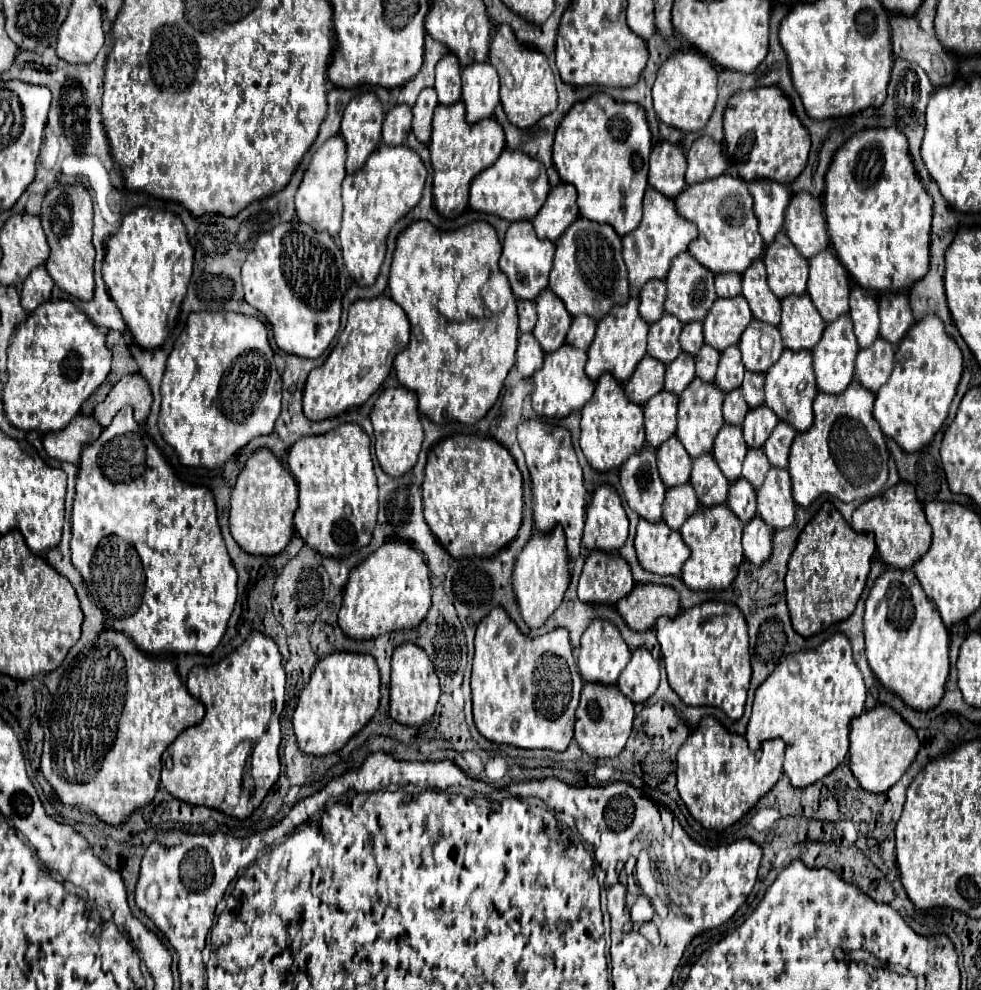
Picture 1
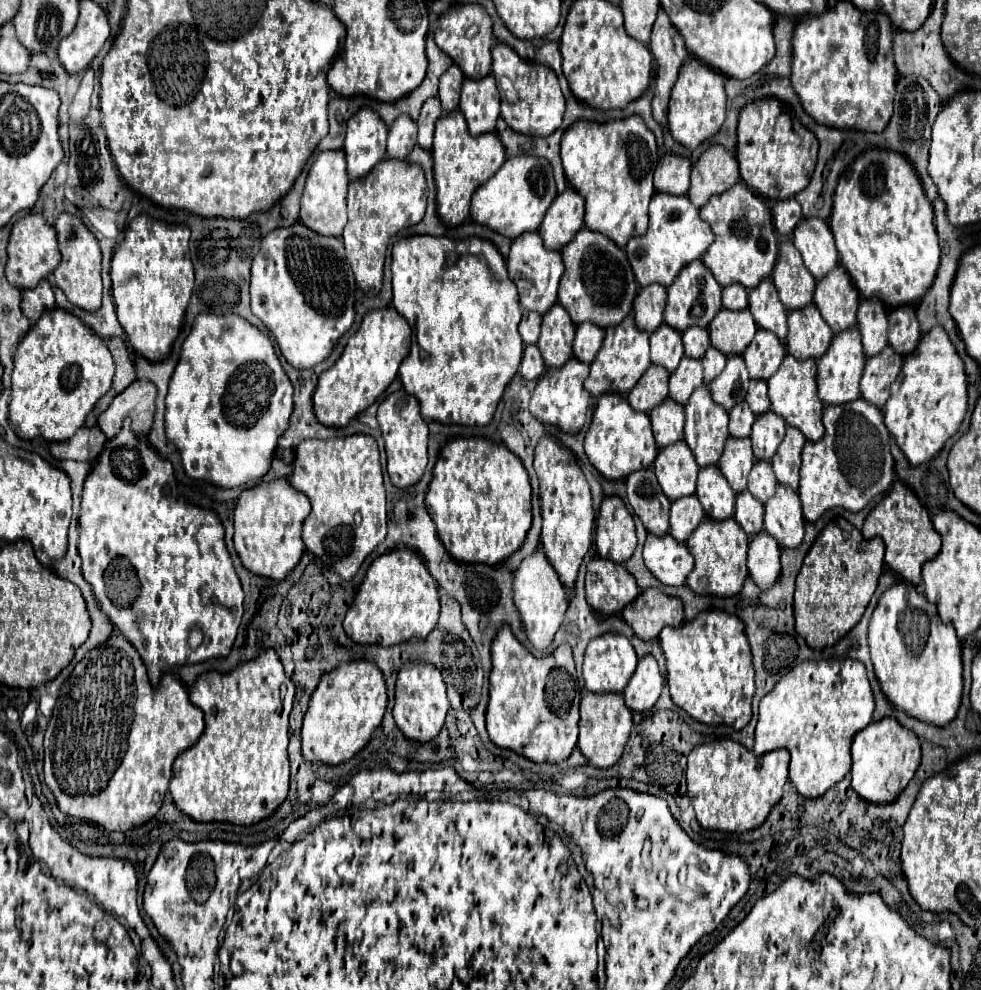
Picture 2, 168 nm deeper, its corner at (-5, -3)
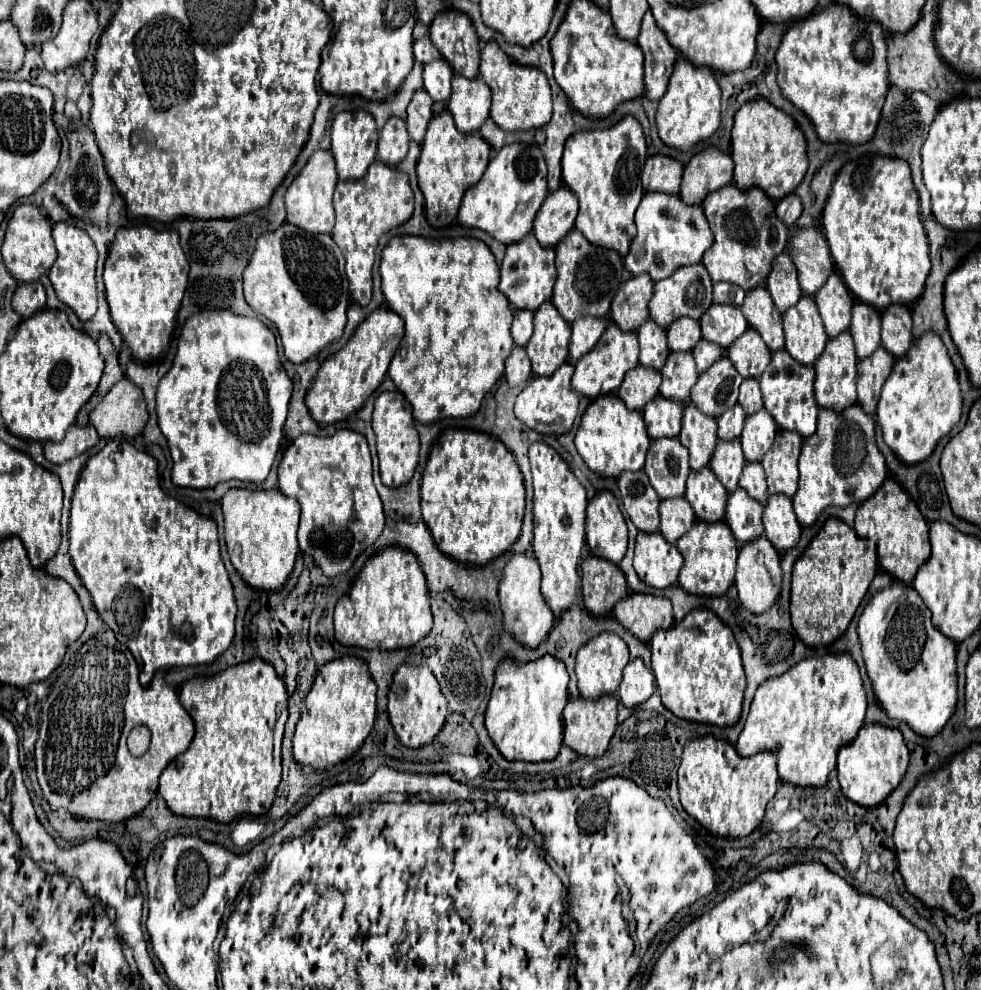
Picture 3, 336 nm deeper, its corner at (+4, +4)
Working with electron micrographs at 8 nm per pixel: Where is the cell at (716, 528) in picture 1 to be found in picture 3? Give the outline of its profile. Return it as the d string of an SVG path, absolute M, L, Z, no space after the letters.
M695 521L691 529L677 541L677 549L685 557L685 565L679 573L679 585L693 595L723 595L735 577L735 561L737 561L737 541L725 521L705 523Z

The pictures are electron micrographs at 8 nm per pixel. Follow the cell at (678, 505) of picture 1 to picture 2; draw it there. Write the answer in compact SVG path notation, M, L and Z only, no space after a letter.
M686 496L680 500L674 500L670 506L670 534L684 544L688 536L698 528L698 524L704 520L704 508L700 506L696 496Z

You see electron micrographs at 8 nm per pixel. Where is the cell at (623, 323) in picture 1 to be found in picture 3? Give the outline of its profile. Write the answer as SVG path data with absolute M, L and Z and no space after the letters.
M609 321L607 329L603 331L597 345L575 363L575 373L573 373L571 387L577 393L583 393L585 397L599 397L599 395L611 393L623 383L625 373L629 369L633 369L637 363L639 363L637 333L635 331L621 331L613 321Z

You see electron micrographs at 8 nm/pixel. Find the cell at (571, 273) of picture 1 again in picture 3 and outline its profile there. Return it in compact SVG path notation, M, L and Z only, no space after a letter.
M571 229L567 237L563 237L555 245L555 265L557 265L557 279L553 287L553 305L565 317L565 321L573 323L579 317L609 317L611 301L621 285L623 279L623 259L617 251L605 249L599 245L589 243L579 229Z

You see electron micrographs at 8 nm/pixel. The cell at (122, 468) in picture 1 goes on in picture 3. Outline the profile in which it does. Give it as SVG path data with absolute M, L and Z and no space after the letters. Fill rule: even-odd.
M117 437L111 439L99 453L91 455L85 469L81 471L81 477L75 485L75 495L71 499L71 523L69 523L69 555L73 561L73 567L77 575L81 577L83 585L89 589L93 597L93 605L105 625L115 633L117 641L123 641L131 653L135 653L135 659L139 661L141 669L141 685L149 685L153 673L161 667L189 667L189 665L201 665L201 663L213 663L215 657L219 657L233 641L235 635L235 599L233 599L233 585L229 581L229 575L225 571L225 565L219 555L219 539L217 539L217 525L213 519L199 515L197 511L185 507L183 503L169 496L161 489L160 474L158 472L157 459L149 455L147 451L137 449L129 441ZM185 623L191 625L191 629L185 629ZM181 633L181 635L179 635Z

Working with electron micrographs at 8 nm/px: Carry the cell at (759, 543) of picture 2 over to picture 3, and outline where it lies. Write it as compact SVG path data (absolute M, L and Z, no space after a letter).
M757 537L747 541L739 549L739 559L737 559L737 575L735 575L735 587L739 591L741 605L749 609L751 613L763 613L767 611L775 599L779 597L781 589L781 567L779 567L779 551L765 539Z

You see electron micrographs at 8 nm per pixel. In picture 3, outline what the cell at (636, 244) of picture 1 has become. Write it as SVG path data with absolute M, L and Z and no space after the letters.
M645 191L635 215L637 237L631 241L625 255L625 269L631 275L649 273L653 281L669 277L677 267L701 263L703 253L711 247L713 235L699 205L685 205L679 195Z

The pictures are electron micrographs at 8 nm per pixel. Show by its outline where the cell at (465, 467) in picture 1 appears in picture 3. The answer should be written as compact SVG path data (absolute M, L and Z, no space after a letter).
M448 428L433 443L421 479L423 519L437 547L467 565L487 565L519 537L525 487L515 457L507 447L481 431Z

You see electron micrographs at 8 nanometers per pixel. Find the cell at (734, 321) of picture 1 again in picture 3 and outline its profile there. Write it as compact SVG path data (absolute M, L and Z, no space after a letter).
M711 305L699 323L703 339L717 343L723 349L727 349L747 329L747 321L741 309L733 305Z

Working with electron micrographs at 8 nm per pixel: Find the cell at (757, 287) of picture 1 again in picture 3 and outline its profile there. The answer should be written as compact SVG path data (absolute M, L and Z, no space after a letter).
M759 285L747 291L741 311L749 327L759 331L759 335L763 337L763 341L771 351L783 349L785 339L783 339L783 327L781 327L781 313L775 309L773 299L767 293L765 285Z

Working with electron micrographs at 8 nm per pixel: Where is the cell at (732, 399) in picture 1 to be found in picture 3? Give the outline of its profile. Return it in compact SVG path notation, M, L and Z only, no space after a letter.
M735 405L731 409L727 409L719 419L719 439L725 439L725 441L731 441L731 439L737 439L743 431L743 421L745 421L745 413L743 413L743 407L741 405Z

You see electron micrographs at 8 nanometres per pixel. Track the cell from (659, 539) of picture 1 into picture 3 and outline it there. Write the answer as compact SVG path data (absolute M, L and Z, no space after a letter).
M639 531L635 543L635 571L651 587L665 589L677 583L683 567L683 555L675 543L669 543L659 531Z

